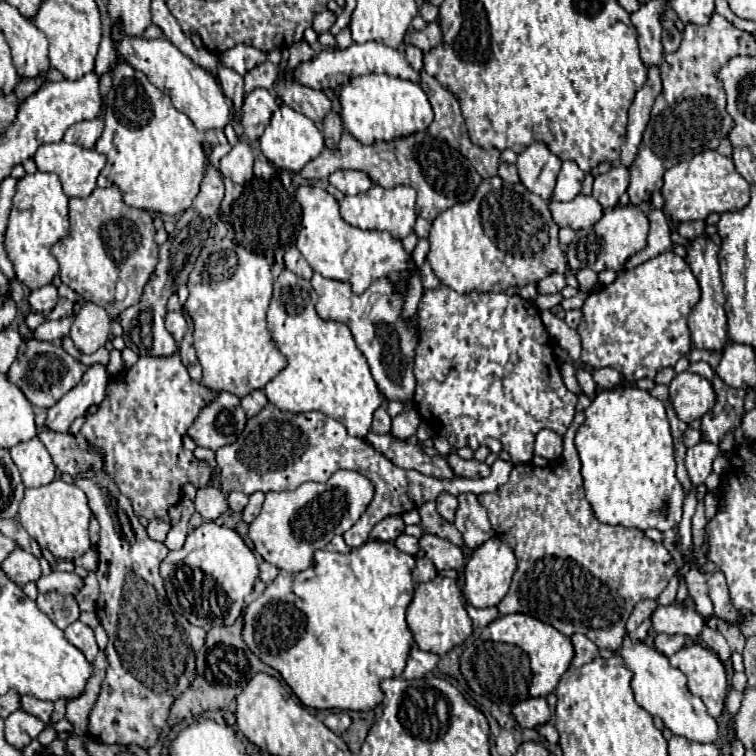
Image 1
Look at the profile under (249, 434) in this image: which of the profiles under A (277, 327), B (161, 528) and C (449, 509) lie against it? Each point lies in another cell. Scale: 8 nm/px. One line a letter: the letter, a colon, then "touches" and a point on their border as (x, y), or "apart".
A: touches (318, 411)
B: apart
C: touches (446, 491)

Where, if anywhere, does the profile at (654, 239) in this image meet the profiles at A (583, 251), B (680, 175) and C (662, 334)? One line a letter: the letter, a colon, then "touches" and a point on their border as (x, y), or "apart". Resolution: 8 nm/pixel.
A: touches (646, 240)
B: touches (667, 216)
C: touches (648, 259)

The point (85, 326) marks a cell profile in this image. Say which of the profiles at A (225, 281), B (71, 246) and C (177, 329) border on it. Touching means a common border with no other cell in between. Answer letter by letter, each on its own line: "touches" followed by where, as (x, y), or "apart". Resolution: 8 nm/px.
A: apart
B: touches (97, 305)
C: apart

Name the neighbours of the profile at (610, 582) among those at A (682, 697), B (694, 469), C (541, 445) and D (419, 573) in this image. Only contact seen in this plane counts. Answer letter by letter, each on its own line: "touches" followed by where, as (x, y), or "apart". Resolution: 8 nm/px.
A: touches (622, 642)
B: apart
C: touches (562, 452)
D: apart

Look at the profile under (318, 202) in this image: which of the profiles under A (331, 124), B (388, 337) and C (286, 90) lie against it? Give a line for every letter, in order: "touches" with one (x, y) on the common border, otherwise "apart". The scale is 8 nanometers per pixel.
A: apart
B: touches (351, 284)
C: apart

